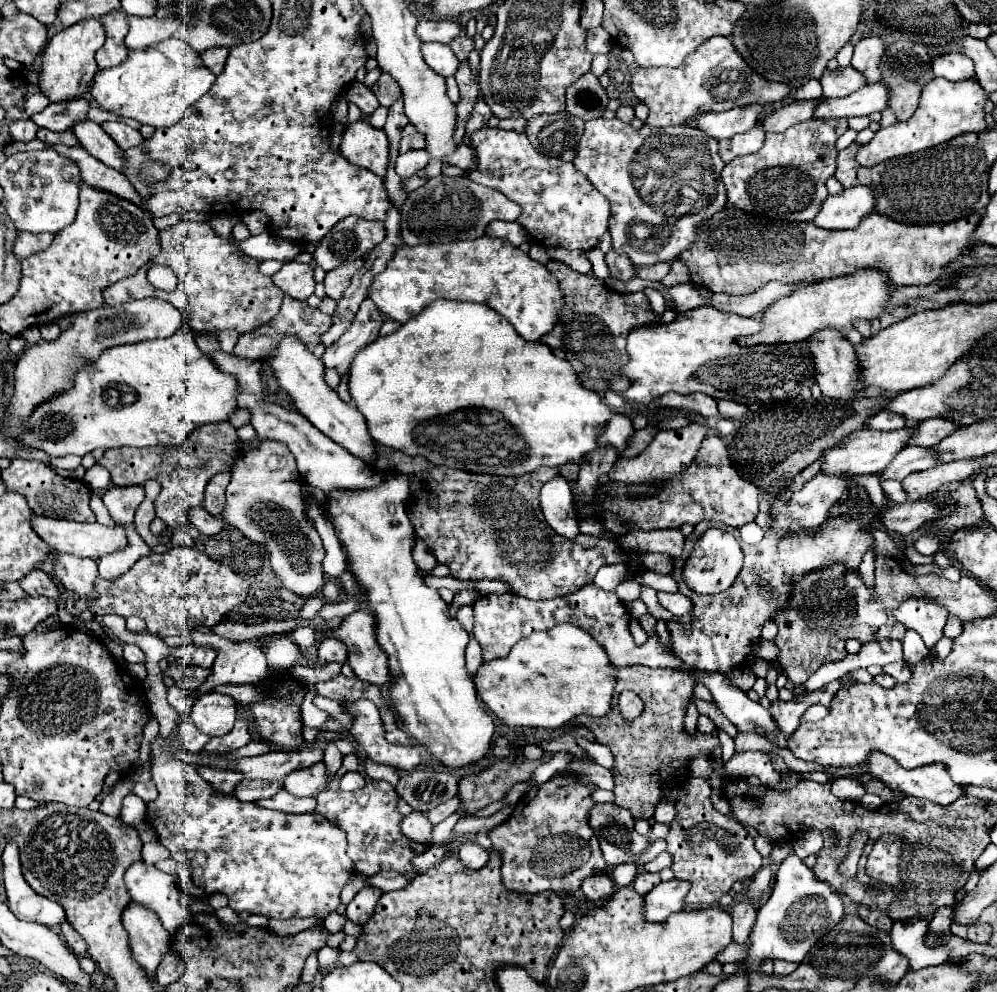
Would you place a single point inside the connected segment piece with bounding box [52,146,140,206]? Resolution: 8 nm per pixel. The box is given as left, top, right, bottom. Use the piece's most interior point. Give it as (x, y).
(93, 172)

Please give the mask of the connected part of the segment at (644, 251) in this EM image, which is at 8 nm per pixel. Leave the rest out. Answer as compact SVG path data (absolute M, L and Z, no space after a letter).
M594 118L586 122L584 134L578 140L574 166L612 202L612 216L608 224L612 248L618 254L626 252L634 266L674 262L680 252L696 240L696 228L726 204L726 188L720 178L724 162L718 156L718 140L700 128L650 128L644 124L640 130L636 130L618 118Z

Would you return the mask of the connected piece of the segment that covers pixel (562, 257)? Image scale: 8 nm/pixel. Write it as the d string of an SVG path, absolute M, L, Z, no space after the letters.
M548 248L548 256L552 258L552 260L560 260L560 262L564 262L564 264L568 264L572 270L576 270L576 272L582 272L582 274L590 274L592 272L592 264L590 264L590 260L586 258L586 254L584 252L580 252L580 250L574 250L574 252L570 252L570 250L566 250L566 248Z

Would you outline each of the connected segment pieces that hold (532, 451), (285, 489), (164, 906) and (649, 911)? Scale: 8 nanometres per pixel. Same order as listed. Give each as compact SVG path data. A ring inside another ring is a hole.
M434 300L428 308L424 308L424 312L416 314L406 324L400 324L400 328L396 332L380 336L378 340L370 342L366 348L362 348L362 352L358 352L358 356L350 364L348 390L350 390L350 396L354 400L354 406L366 418L366 426L370 430L370 436L378 444L400 450L400 452L410 454L410 456L420 454L420 456L428 458L432 464L442 464L442 466L448 466L448 468L476 472L476 474L522 476L526 472L536 470L538 466L560 466L560 464L566 464L568 460L580 462L586 452L596 450L598 446L604 446L604 444L616 446L618 454L622 454L626 440L634 432L630 418L610 412L608 406L602 402L600 394L586 390L578 382L578 376L576 376L576 372L574 372L574 368L570 366L568 360L554 356L552 350L542 342L524 340L522 336L518 336L518 332L514 332L514 328L508 324L508 320L504 316L500 316L498 312L494 312L492 308L488 308L484 304L472 304L472 302Z
M260 440L256 448L238 456L230 474L232 480L226 488L222 520L238 528L250 542L266 548L272 572L282 580L284 588L300 598L316 596L326 584L322 570L326 550L314 524L306 516L304 500L300 496L300 476L292 452L282 442Z
M140 860L126 870L124 882L130 900L154 910L170 934L176 934L178 928L186 922L188 912L180 902L180 888L174 876L160 872L158 868Z
M680 880L660 882L644 896L644 910L642 916L648 922L662 922L672 912L684 908L684 896L690 890L690 884Z

